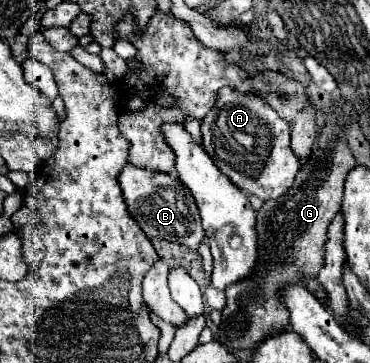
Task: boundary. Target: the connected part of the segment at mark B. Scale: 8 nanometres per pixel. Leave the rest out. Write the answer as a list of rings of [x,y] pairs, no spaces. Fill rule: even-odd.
[[[128,163],[120,175],[120,185],[122,185],[122,193],[124,193],[130,215],[138,221],[140,229],[150,239],[160,237],[160,239],[176,241],[194,251],[204,241],[206,233],[202,229],[198,205],[196,205],[190,189],[186,189],[186,185],[176,175],[156,173],[152,169],[140,169],[140,167],[134,167]]]

